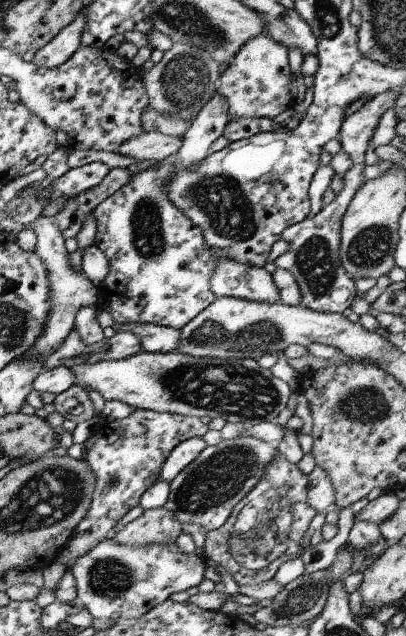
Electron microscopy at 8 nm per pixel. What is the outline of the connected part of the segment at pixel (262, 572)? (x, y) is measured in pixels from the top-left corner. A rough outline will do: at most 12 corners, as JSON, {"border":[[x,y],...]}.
{"border":[[277,454],[206,533],[240,586],[301,558],[307,475]]}

